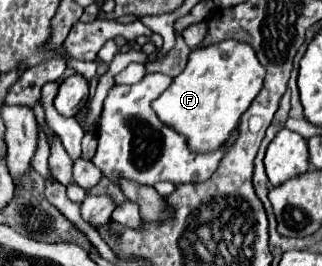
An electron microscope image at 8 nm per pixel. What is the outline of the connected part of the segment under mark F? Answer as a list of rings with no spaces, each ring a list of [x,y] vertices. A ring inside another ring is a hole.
[[[229,39],[193,49],[185,71],[173,79],[151,107],[163,125],[175,129],[175,133],[187,139],[187,147],[193,153],[211,153],[221,149],[237,129],[241,115],[263,89],[263,79],[265,67],[257,61],[251,45]]]

